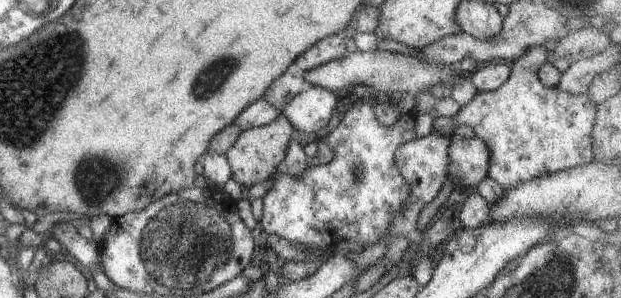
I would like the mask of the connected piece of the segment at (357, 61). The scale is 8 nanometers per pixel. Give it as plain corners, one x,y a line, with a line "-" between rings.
360,49
347,53
344,58
336,58
332,62
326,62
322,66
316,66
312,70
306,70
302,76
308,84
314,87
322,87
330,92
342,90
344,86
350,87
356,84
370,86
386,95
388,92
407,92
416,96
420,92
429,92
435,84
446,84
452,88
457,82
463,80
458,67
453,65
440,66
422,62
412,55
403,55
391,51
364,52

